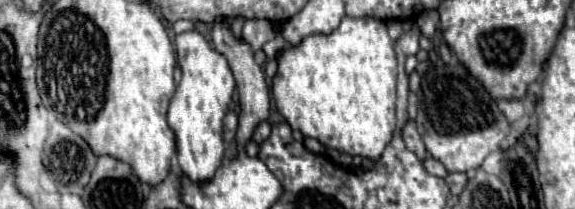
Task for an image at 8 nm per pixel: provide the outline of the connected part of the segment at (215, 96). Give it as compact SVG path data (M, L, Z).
M190 29L176 35L178 65L182 69L182 81L176 87L168 107L168 125L176 133L176 149L182 173L192 181L208 181L222 163L222 117L228 111L228 103L234 93L234 77L230 65L222 53L218 53L202 31Z

